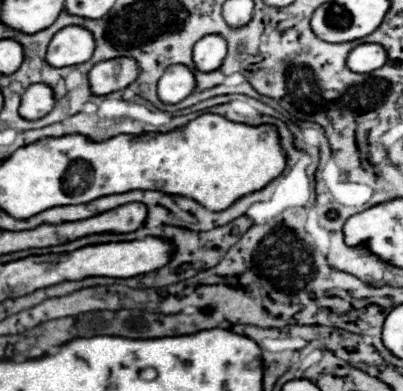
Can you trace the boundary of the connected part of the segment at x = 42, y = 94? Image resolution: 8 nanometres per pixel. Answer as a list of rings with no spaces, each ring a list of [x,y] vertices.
[[[32,84],[22,94],[20,116],[24,116],[24,120],[40,120],[54,108],[54,102],[52,90],[46,84]]]

